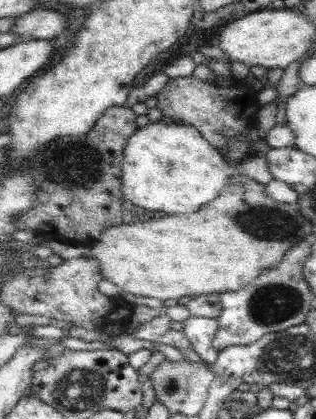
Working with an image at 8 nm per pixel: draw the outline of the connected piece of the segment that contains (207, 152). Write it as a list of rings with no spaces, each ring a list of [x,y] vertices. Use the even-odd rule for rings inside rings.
[[[158,120],[134,131],[124,148],[121,190],[125,200],[149,212],[193,214],[223,190],[233,168],[193,126]]]

